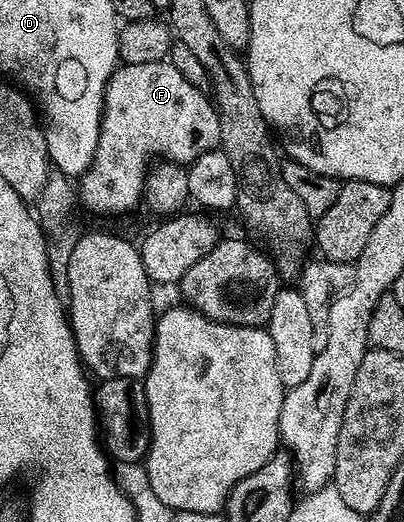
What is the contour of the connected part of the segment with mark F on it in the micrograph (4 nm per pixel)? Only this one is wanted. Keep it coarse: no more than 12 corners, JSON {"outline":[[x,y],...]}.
{"outline":[[167,60],[116,67],[93,162],[91,214],[142,201],[156,158],[219,144],[208,93]]}

